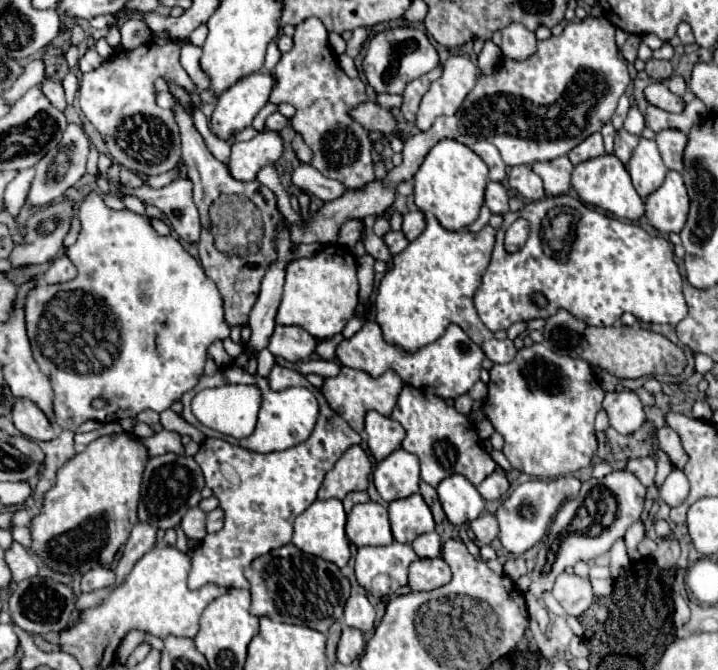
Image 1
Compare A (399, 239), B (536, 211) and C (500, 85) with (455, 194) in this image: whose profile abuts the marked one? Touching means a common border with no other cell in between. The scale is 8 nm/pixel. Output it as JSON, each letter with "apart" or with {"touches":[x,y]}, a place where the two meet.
{"A":"apart","B":"apart","C":{"touches":[435,145]}}

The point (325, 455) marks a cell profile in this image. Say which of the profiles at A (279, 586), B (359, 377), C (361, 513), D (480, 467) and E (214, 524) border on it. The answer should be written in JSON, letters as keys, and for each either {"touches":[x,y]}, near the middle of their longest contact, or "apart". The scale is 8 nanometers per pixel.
{"A":{"touches":[260,556]},"B":{"touches":[339,414]},"C":"apart","D":"apart","E":{"touches":[223,522]}}

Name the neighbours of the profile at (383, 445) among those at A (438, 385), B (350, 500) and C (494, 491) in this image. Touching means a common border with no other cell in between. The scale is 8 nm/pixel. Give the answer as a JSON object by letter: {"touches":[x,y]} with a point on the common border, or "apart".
{"A":"apart","B":"apart","C":"apart"}

